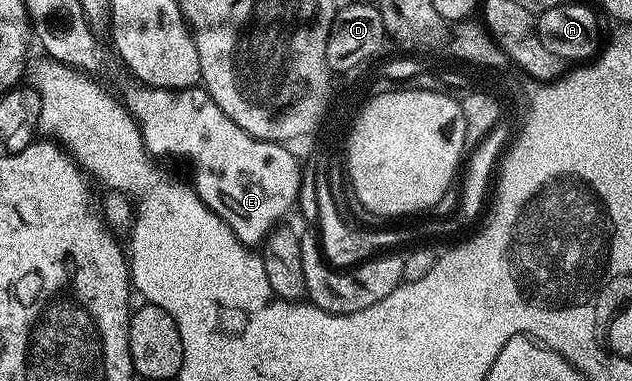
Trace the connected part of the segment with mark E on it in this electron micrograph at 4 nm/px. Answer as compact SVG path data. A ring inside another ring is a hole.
M137 88L127 98L129 113L137 120L141 128L141 139L145 141L146 151L150 155L179 154L193 165L193 174L197 177L195 189L215 216L219 216L234 232L244 246L253 248L264 243L265 235L288 212L293 210L300 192L302 167L295 155L289 151L288 145L280 142L265 142L262 138L253 138L235 120L231 120L215 104L215 100L204 88L188 90L158 90L156 88ZM173 102L181 102L181 118L177 118L177 106Z

